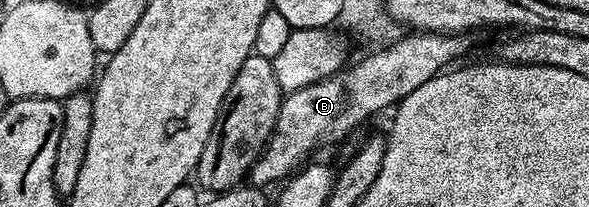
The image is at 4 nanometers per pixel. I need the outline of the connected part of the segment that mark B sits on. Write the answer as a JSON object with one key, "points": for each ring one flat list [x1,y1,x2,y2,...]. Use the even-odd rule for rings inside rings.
{"points":[[408,31,403,37,392,45,385,45,377,48,377,53,372,53,369,57,361,59,357,65,349,64,341,68,340,72,332,76,310,83,301,89,291,90,281,100,278,119,274,123,274,131,266,143,266,147,261,151,259,159,252,164,250,174,251,184,257,187,269,187,275,181,283,182,292,177,301,168,304,162,309,160,308,152,316,149,319,145,324,145,327,141,340,141,351,129,356,129,371,113,380,113,383,109,391,110,399,105,410,91,418,91,422,83,434,79,437,73,447,70,449,66,459,57,464,57,472,49,471,32,466,33,422,33,419,31]]}

